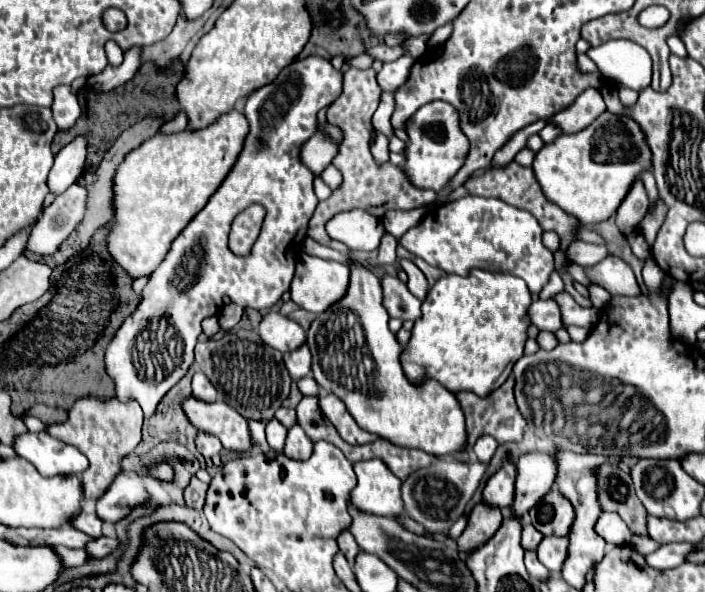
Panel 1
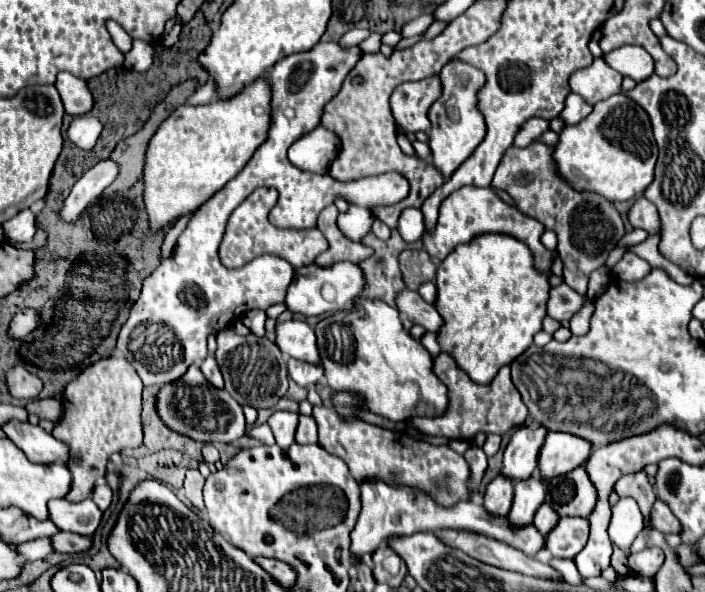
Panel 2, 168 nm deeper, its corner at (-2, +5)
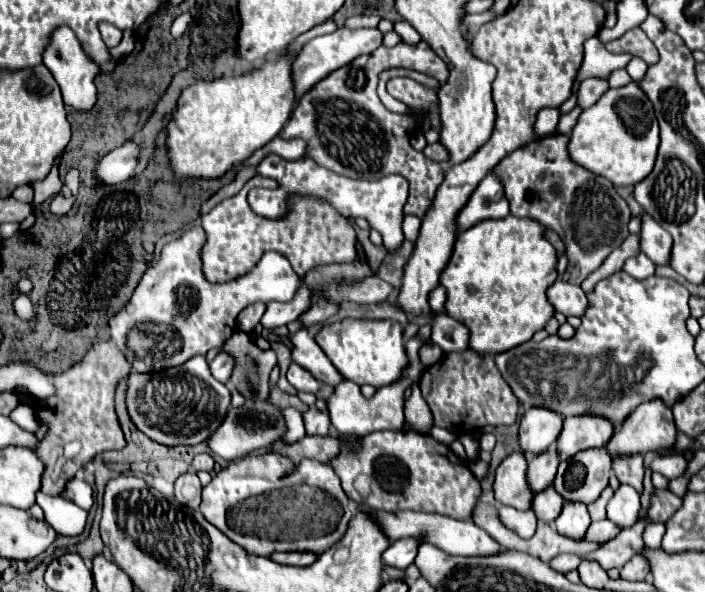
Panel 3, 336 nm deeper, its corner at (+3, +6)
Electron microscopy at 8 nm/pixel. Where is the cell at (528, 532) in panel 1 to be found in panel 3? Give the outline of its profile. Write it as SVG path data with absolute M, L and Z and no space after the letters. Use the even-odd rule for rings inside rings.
M548 486L534 496L534 514L538 520L552 524L558 518L562 504L564 504L564 498L556 492L554 486Z

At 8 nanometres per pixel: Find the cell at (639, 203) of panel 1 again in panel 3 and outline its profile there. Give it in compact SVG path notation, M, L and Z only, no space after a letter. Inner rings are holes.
M642 214L642 252L656 264L668 266L670 264L670 250L672 250L672 236L650 216Z

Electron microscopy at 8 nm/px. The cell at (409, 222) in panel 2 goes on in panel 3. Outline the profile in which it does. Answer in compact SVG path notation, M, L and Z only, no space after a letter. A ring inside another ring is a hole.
M406 216L404 218L404 224L402 224L402 230L406 232L406 240L416 240L418 234L420 234L420 224L422 220L418 216Z

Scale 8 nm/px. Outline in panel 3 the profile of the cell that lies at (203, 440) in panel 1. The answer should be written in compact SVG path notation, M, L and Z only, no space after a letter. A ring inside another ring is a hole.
M198 454L198 456L195 456L192 461L192 468L195 472L198 471L207 471L210 472L214 468L215 460L213 456L210 456L210 454Z

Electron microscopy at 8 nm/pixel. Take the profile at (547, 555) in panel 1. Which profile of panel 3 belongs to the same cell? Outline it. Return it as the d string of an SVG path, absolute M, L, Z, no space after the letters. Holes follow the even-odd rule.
M566 502L562 508L562 514L554 520L554 526L560 534L572 538L572 540L582 540L590 526L590 514L586 510L584 502Z

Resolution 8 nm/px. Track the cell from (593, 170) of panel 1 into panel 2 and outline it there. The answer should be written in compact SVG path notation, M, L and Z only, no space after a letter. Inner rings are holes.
M617 93L607 101L599 101L599 105L595 105L593 111L577 125L563 127L553 149L555 171L571 189L579 193L593 191L611 203L629 201L641 195L653 181L655 161L657 145L649 117L623 93Z

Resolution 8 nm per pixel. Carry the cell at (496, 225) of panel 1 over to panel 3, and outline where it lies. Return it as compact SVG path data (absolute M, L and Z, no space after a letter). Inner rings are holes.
M490 172L474 190L466 208L462 208L462 214L458 214L456 224L458 224L458 230L468 230L482 220L506 218L508 214L510 214L510 208L504 196L504 186L500 184L498 176Z

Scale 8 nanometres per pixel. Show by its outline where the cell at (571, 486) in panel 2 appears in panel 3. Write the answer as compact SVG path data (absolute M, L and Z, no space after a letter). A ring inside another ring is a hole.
M604 446L580 450L578 454L562 460L554 478L554 488L558 488L566 502L582 500L584 504L590 504L608 486L610 470L612 458ZM570 468L582 468L582 472L574 472Z

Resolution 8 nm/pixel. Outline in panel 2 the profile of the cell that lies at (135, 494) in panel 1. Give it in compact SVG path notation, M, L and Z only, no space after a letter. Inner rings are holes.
M99 481L99 483L95 485L93 493L91 493L91 499L95 501L95 505L97 505L101 511L105 511L105 509L111 505L111 497L113 497L113 491L111 491L111 487L109 487L105 481Z

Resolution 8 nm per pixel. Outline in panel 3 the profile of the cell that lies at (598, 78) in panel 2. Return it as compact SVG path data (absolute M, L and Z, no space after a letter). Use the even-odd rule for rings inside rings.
M598 34L588 38L584 42L584 62L578 72L578 80L586 80L590 76L608 78L608 74L616 68L626 68L626 64L632 60L632 54L612 54L604 48L604 44L598 40Z

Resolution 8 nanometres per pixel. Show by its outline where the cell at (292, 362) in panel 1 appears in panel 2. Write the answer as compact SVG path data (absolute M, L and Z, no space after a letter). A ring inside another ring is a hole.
M289 359L287 365L289 365L289 377L301 387L311 387L323 379L323 367L321 365L295 361L295 359Z

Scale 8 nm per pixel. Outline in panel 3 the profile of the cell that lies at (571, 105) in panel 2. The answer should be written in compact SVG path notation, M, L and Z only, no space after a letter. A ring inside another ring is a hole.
M586 78L578 90L578 106L584 110L590 108L608 88L608 80L604 78Z

